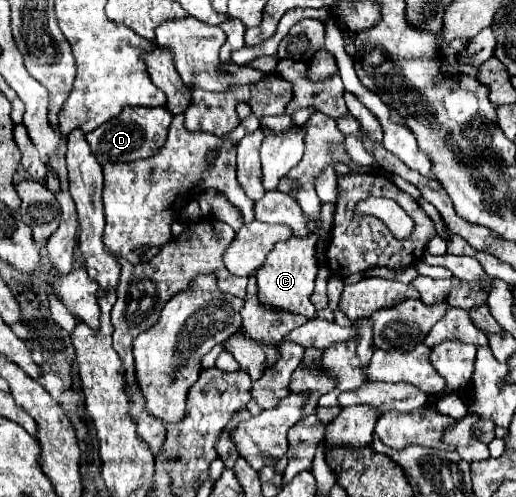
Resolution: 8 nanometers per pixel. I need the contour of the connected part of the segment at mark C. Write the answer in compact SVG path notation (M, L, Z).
M307 235L303 239L291 237L287 241L281 241L275 245L275 249L267 255L265 263L257 271L257 299L261 305L267 305L275 311L289 311L297 315L305 315L307 319L315 319L317 311L313 309L313 303L309 301L313 293L313 281L317 275L317 261L315 261L315 235Z

